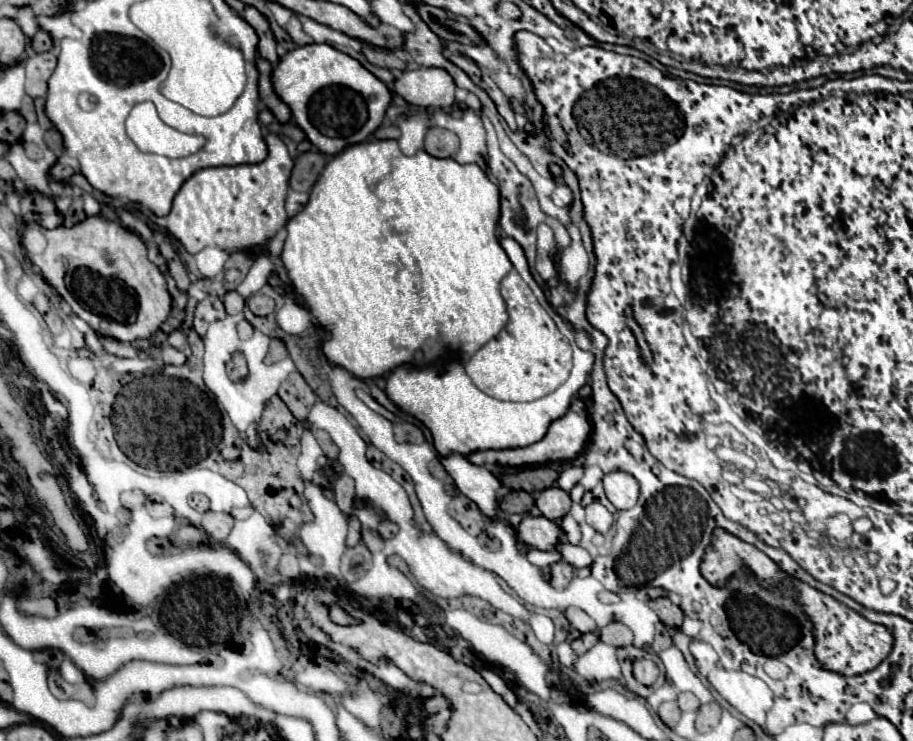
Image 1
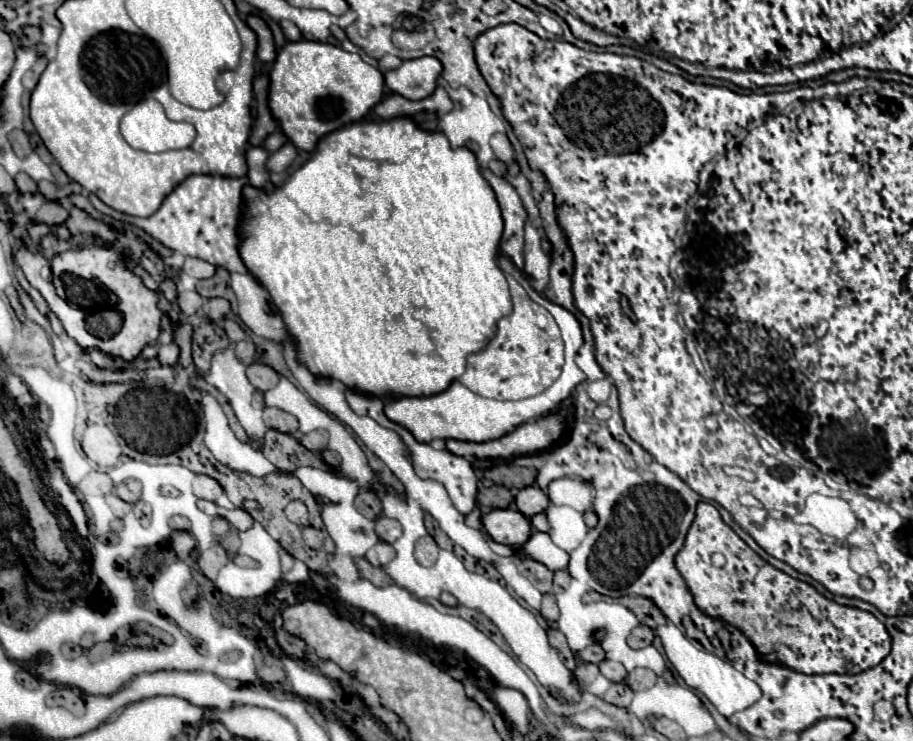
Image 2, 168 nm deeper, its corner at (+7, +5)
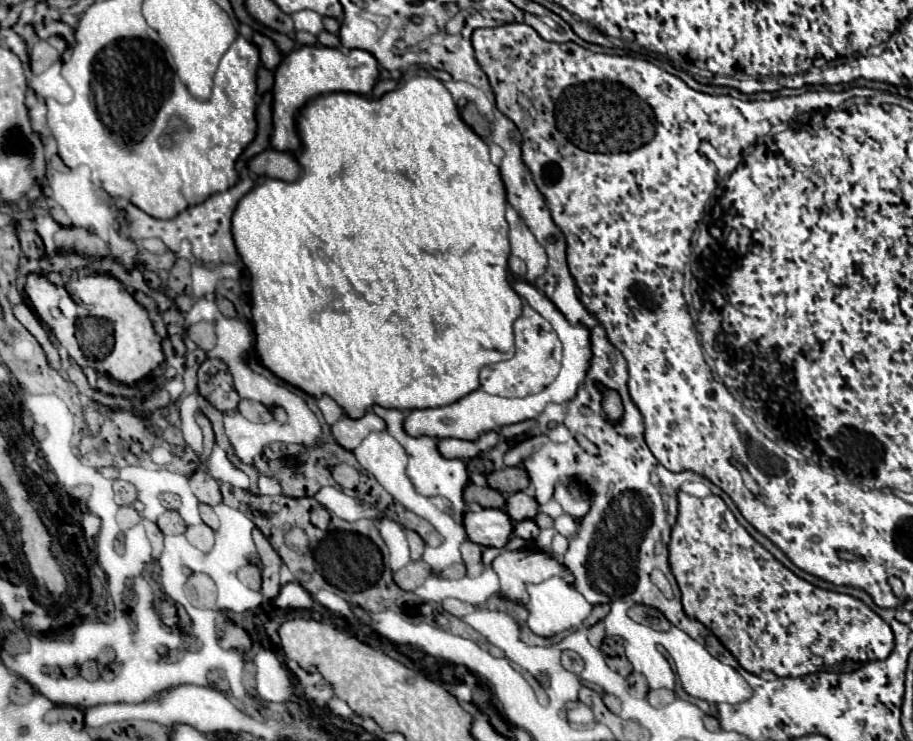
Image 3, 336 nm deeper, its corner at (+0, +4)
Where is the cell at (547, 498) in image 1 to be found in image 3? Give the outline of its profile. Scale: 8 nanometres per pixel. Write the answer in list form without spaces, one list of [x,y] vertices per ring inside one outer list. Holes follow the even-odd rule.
[[[519,491],[507,499],[507,513],[513,521],[525,521],[535,519],[539,513],[539,503],[533,495]]]

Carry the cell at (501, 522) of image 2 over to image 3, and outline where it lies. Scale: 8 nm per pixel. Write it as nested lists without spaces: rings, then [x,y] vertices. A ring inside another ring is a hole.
[[[477,509],[465,513],[465,531],[483,547],[505,547],[513,535],[513,519],[503,509]]]

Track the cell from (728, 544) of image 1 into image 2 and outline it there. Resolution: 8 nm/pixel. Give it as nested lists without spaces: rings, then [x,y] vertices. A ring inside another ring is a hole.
[[[710,502],[696,504],[694,522],[690,524],[684,546],[678,550],[674,562],[694,598],[694,604],[706,616],[722,618],[726,624],[738,628],[768,664],[780,664],[802,674],[856,674],[880,664],[890,654],[890,634],[874,614],[836,604],[824,598],[814,586],[794,580],[764,562],[730,526],[724,524],[720,512]],[[716,552],[726,558],[722,568],[712,564],[712,554]]]

